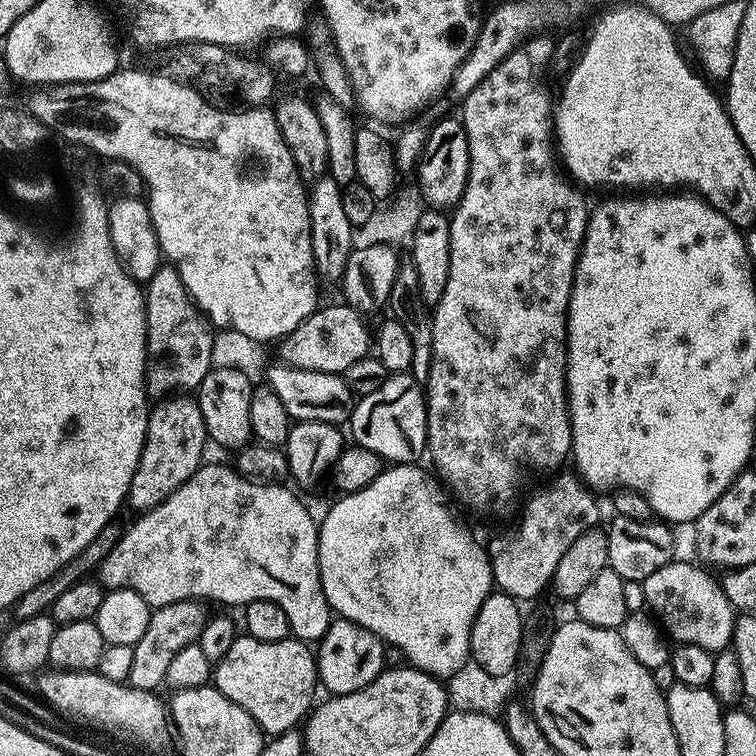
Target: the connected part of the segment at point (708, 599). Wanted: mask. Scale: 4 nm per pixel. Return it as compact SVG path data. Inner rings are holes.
M676 558L672 563L654 570L654 574L642 581L645 602L662 625L663 631L669 637L672 635L676 644L702 646L717 654L727 649L732 641L737 613L726 598L723 585L717 579L715 581L705 567L696 564L687 564Z

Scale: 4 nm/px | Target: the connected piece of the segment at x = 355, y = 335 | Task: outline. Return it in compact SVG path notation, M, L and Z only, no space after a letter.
M343 303L332 304L329 308L317 307L289 336L283 337L283 359L295 368L342 374L350 366L354 366L354 362L369 355L370 328L368 332L363 318L359 316L361 313L351 303Z

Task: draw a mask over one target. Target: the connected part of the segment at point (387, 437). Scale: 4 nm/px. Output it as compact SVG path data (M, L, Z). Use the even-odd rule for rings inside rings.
M392 374L388 381L374 394L366 394L355 401L350 425L352 424L352 436L357 445L374 454L378 454L381 461L397 464L411 464L417 458L420 451L425 451L428 442L428 406L426 403L426 392L422 387L421 381L411 374Z

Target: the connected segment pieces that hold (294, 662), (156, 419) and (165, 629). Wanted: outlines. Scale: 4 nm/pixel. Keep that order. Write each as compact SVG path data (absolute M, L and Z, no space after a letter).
M247 634L237 635L230 650L214 664L214 686L249 712L261 733L277 736L279 732L297 727L313 707L312 695L318 689L313 649L295 638L262 642Z
M176 394L171 398L161 399L157 404L160 405L157 408L155 405L149 411L144 449L140 455L138 470L134 470L134 478L128 487L126 504L136 514L148 512L170 494L174 494L174 490L185 484L205 459L204 444L208 440L208 431L204 428L199 403L191 395Z
M179 600L153 611L146 626L146 634L142 634L142 638L134 646L134 662L130 662L127 679L131 687L151 692L164 684L166 670L174 659L174 654L200 638L206 621L203 607L205 605L199 600Z

